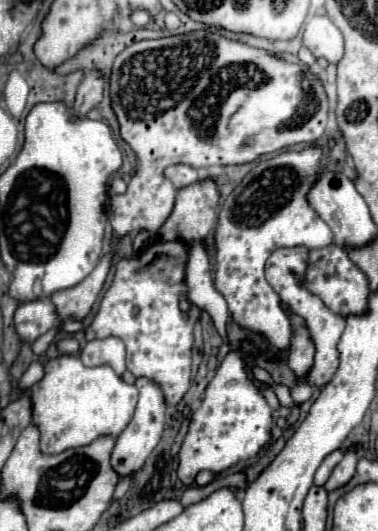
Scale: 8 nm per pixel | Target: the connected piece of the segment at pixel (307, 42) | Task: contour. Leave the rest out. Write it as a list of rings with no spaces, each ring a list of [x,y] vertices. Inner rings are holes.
[[[314,16],[306,22],[302,44],[316,56],[328,62],[338,62],[344,54],[344,42],[340,30],[326,16]]]

